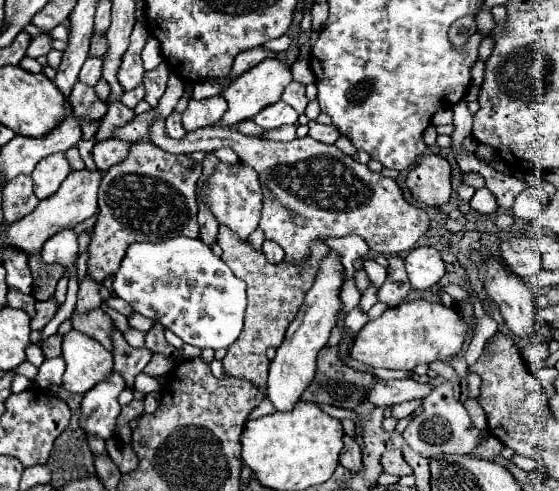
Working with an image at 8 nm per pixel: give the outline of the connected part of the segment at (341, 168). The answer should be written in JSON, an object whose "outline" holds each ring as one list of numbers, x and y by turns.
{"outline":[[157,118,151,126,151,142,161,150,167,150,173,154,187,154,187,156,199,150,215,152,217,148,229,146,243,164,249,164,249,168,253,168,259,174,261,188,263,188,263,210,261,210,259,228,263,230,267,240,277,242,285,250,287,264,297,264,305,268,305,264,309,262,309,244,313,244,313,240,325,242,327,238,357,234,367,242,369,258,373,258,375,254,393,256,399,252,413,250,419,238,425,236,425,232,429,230,427,212,409,204,403,198,403,192,393,178,385,178,381,174,371,172,365,164,355,162,351,156,343,154,337,146,317,142,311,136,295,138,293,142,271,142,255,136,245,136,225,126,207,126,207,128,189,132,185,140,171,140,165,132,165,120]]}

